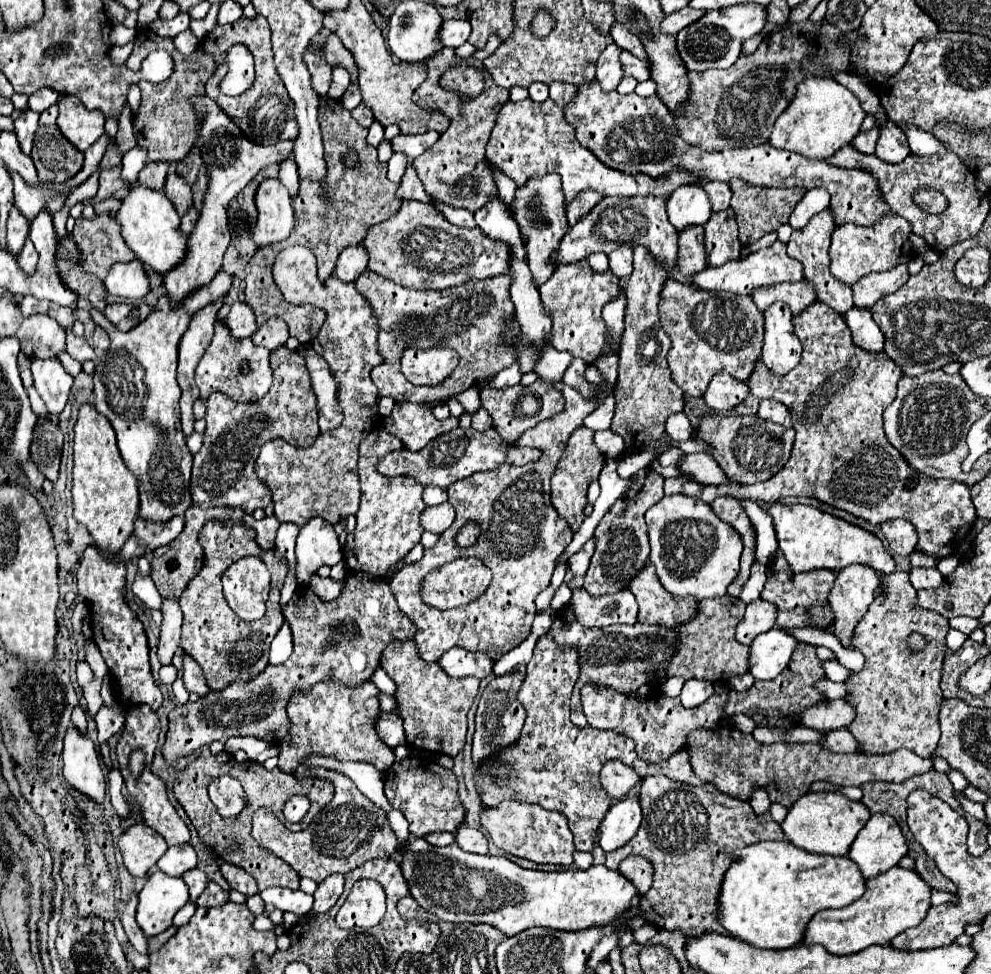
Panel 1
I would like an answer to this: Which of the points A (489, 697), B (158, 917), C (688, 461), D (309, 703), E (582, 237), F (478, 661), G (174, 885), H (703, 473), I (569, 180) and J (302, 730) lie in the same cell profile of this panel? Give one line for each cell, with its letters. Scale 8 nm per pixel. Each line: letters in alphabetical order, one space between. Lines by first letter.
A
B G
C H
D J
E
F
I

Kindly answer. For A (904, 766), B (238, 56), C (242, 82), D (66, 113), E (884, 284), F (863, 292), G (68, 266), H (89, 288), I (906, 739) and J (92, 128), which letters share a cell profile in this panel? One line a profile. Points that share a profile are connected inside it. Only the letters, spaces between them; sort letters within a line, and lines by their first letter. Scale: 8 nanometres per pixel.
A
B C
D J
E F
G H
I

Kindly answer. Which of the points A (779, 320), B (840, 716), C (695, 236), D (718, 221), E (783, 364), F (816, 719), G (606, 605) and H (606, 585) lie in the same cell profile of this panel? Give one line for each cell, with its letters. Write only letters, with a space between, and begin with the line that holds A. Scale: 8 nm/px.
A E
B F
C
D
G
H

